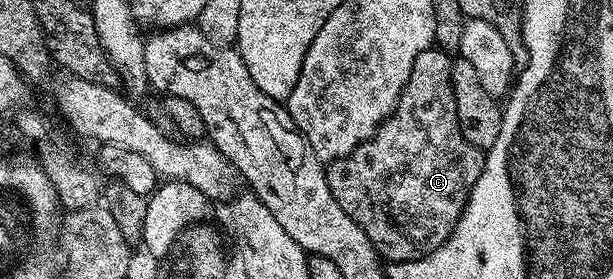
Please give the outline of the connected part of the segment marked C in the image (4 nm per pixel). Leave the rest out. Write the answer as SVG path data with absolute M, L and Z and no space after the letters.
M433 46L422 50L422 54L418 54L418 58L414 58L414 70L410 70L410 78L402 90L395 110L380 123L380 129L366 142L359 144L349 156L341 160L331 161L326 168L330 194L334 194L338 206L342 206L342 210L346 210L346 214L350 214L350 218L354 218L354 222L358 222L358 226L362 226L366 238L370 238L370 242L376 247L378 255L388 262L417 260L423 256L429 256L431 252L438 250L438 246L445 244L448 240L448 235L456 229L460 215L464 213L468 196L474 190L474 186L484 169L485 153L479 148L470 146L470 142L466 142L466 138L462 138L462 130L458 126L458 110L454 106L454 92L450 82L452 61L453 57L438 47Z

